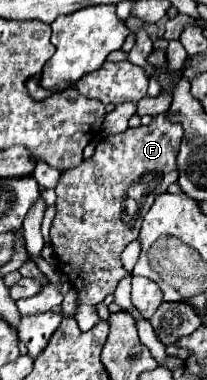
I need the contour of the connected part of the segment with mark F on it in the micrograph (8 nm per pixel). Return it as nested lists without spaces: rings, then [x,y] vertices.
[[[158,114],[148,126],[128,128],[122,134],[106,136],[96,146],[96,152],[92,158],[84,160],[72,172],[62,172],[62,178],[56,186],[56,216],[50,228],[50,242],[60,262],[58,270],[68,274],[72,288],[78,290],[78,310],[74,318],[80,330],[86,332],[100,322],[94,306],[102,302],[104,296],[112,294],[118,280],[126,276],[126,270],[122,268],[122,262],[120,262],[120,252],[132,240],[138,238],[142,216],[150,210],[150,204],[154,202],[154,198],[166,192],[168,186],[178,180],[176,154],[180,148],[182,134],[184,130],[180,124],[172,124],[170,120],[166,120],[166,114]]]

